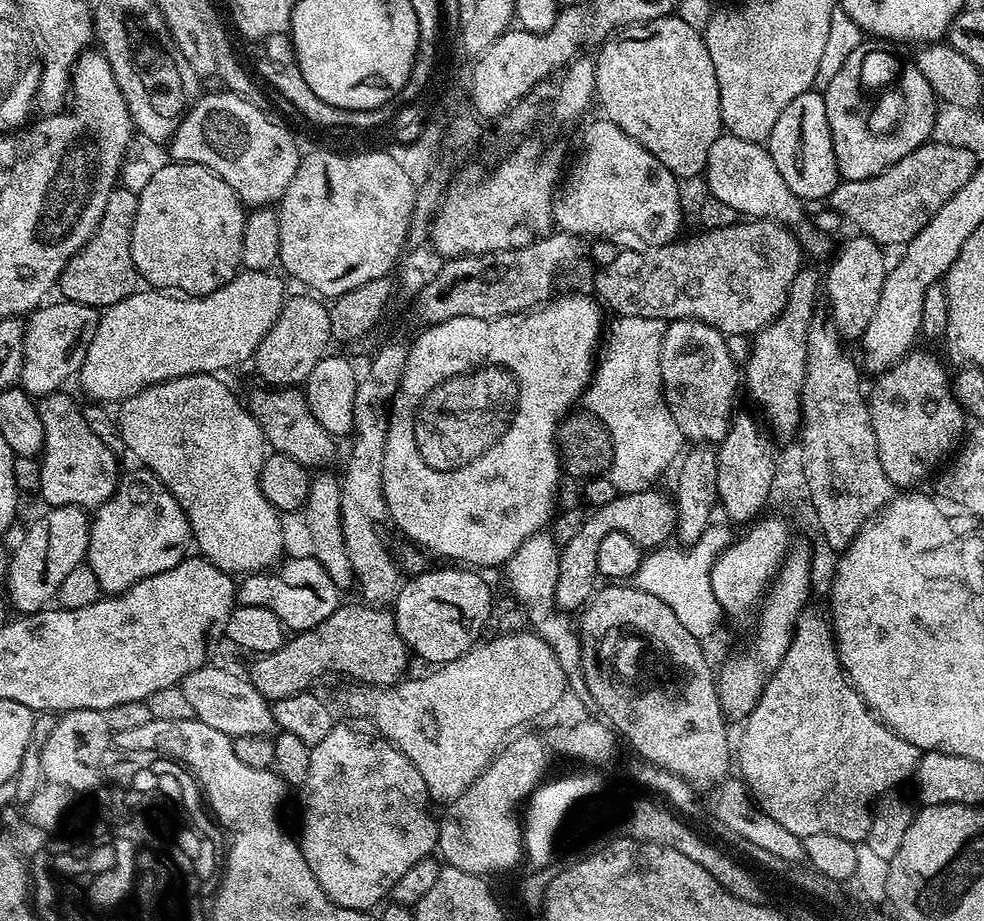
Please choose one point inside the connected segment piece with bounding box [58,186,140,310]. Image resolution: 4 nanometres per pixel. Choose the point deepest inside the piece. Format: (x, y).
(102, 273)

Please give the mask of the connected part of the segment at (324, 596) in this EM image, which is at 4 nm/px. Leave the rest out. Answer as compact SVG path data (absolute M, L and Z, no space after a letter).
M290 556L275 570L241 575L236 585L236 603L242 606L263 606L266 610L271 610L278 614L285 629L295 634L318 626L318 622L326 622L326 618L330 618L330 614L334 614L334 610L342 603L342 589L334 586L315 556Z

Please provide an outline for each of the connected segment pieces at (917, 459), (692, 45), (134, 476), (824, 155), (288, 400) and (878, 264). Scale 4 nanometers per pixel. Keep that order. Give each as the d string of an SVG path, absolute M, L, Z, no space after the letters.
M913 350L893 368L879 373L880 381L872 392L870 388L868 413L872 415L874 438L878 438L878 458L882 458L886 478L900 490L919 485L916 483L961 443L966 432L966 413L956 401L952 376L941 360L935 360L928 352Z
M679 15L663 16L647 20L644 24L631 24L628 28L622 28L612 33L603 44L599 45L594 56L596 62L596 100L604 107L603 115L618 125L622 130L645 147L646 150L662 162L662 166L668 167L675 176L699 177L708 164L710 146L722 135L720 122L720 91L718 90L718 74L714 74L714 62L710 62L710 50L706 50L706 42L703 35L694 30L694 26L686 26L686 22L680 20Z
M136 466L133 472L125 471L116 483L116 492L108 501L95 509L90 523L90 542L86 563L94 570L94 578L98 578L101 593L115 594L125 592L142 578L162 574L162 570L170 570L178 566L189 555L188 544L193 543L192 527L174 494L161 482L151 470Z
M809 90L798 94L798 98L782 110L778 122L774 122L774 130L770 130L766 147L770 158L774 158L774 166L778 166L778 174L782 174L786 186L790 186L800 200L827 201L842 179L834 158L826 102L819 91Z
M299 387L263 389L252 396L250 411L256 420L259 435L263 436L267 447L272 452L281 452L294 462L303 464L309 470L320 470L336 456L337 441L322 426L318 426L318 418L310 414L310 406L306 402L303 391Z
M863 234L852 237L831 257L832 265L826 272L826 292L832 321L836 324L841 337L863 337L874 310L878 310L878 298L882 298L882 282L888 277L888 268L884 264L885 249Z

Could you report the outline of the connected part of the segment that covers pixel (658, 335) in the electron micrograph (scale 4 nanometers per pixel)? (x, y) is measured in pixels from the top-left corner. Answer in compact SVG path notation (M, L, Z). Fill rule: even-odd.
M622 316L613 321L609 328L607 325L606 343L603 345L592 383L584 390L582 404L587 411L593 412L604 423L610 434L612 465L608 467L607 480L613 484L617 493L646 492L655 485L652 483L672 463L672 467L677 463L686 444L686 437L678 430L678 422L674 422L674 414L670 414L664 401L660 359L668 324L658 318L638 318L637 316Z

